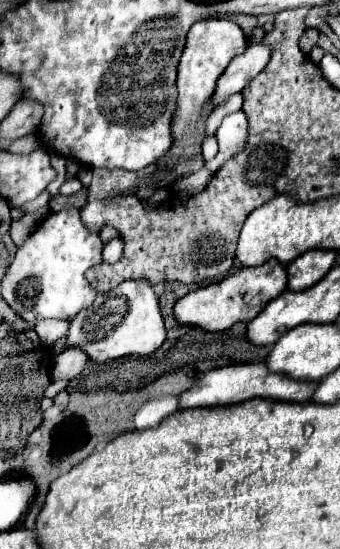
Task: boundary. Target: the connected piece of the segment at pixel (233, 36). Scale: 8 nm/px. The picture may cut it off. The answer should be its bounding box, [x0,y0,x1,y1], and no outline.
[172,18,248,142]

